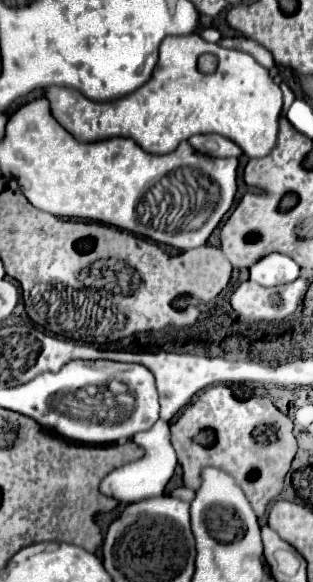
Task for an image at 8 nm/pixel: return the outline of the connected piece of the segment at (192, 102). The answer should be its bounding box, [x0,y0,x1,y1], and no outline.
[44,36,282,158]

